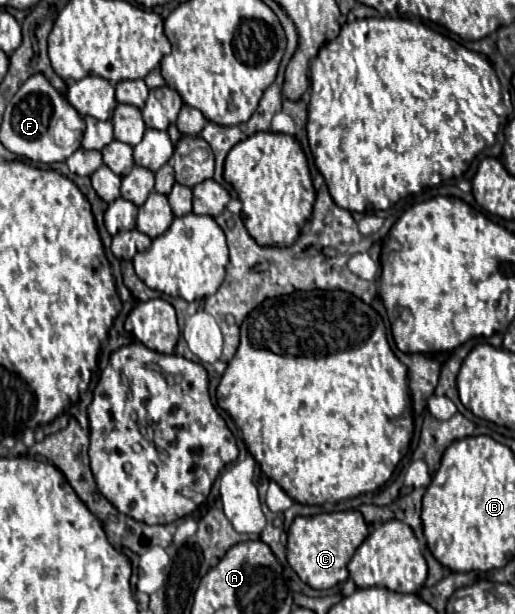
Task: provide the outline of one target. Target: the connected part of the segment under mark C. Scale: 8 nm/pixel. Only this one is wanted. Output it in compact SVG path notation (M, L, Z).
M336 511L320 513L314 517L296 517L288 531L288 563L312 589L330 589L348 579L346 565L366 535L368 525L360 511Z

